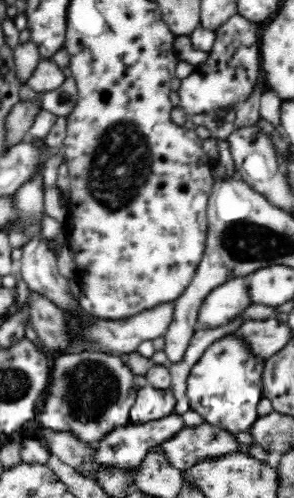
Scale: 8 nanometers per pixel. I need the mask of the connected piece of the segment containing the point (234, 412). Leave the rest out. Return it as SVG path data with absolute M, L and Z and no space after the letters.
M227 334L207 348L192 367L187 379L190 407L203 417L204 422L235 434L248 432L260 417L258 404L262 399L264 361L255 358L243 338Z

